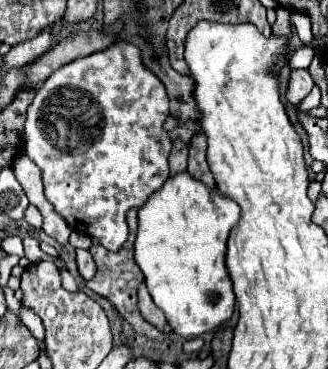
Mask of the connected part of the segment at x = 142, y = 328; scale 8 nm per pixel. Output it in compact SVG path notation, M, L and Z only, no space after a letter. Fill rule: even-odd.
M135 214L135 216L129 216L129 226L131 226L131 230L129 230L129 240L123 244L121 250L109 252L109 250L105 250L105 248L99 246L99 244L93 244L93 246L91 246L89 252L93 254L93 258L95 258L95 262L97 262L97 274L95 274L95 278L91 278L91 280L87 282L87 286L89 286L93 292L105 296L105 298L119 310L119 314L133 326L135 332L159 340L159 338L163 338L165 334L159 332L153 324L145 322L145 320L141 318L141 314L139 314L139 308L137 308L137 288L139 288L139 284L141 284L141 280L143 280L143 274L141 274L139 266L133 262L133 242L135 242L135 232L137 232L137 214Z

